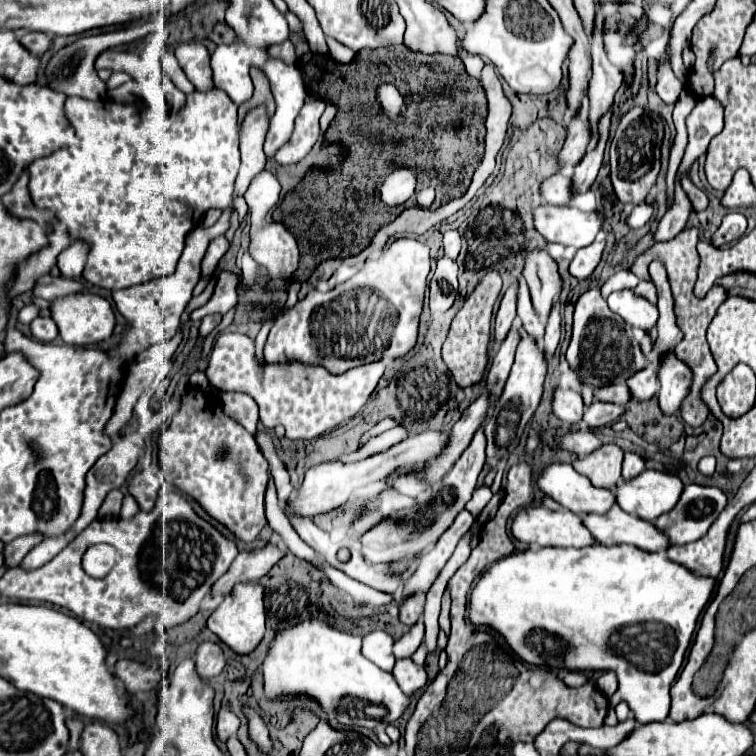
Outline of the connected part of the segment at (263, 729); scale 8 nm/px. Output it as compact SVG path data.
M245 708L245 714L249 718L249 736L259 744L259 748L263 752L271 752L273 744L271 744L269 730L267 730L267 724L263 722L263 718L259 714L255 714L251 708Z

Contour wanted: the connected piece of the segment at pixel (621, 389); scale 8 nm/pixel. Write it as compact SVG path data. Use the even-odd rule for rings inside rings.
M609 384L609 386L599 386L593 390L593 396L601 402L613 402L613 404L627 404L631 400L629 390L625 384Z

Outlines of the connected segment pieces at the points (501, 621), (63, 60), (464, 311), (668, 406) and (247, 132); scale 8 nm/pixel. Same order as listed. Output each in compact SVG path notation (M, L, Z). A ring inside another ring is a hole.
M593 544L585 548L539 548L513 552L493 566L489 566L475 582L469 594L467 622L473 628L489 628L503 636L505 644L517 658L531 666L559 668L607 668L619 678L619 690L611 706L625 700L637 722L659 722L669 716L669 688L675 680L685 650L691 642L697 618L711 598L715 580L695 576L685 566L671 562L663 552L645 552L629 544L603 546ZM543 630L561 638L565 644L555 648L539 648L527 644L527 636Z
M151 22L147 24L141 24L141 26L129 26L129 28L121 28L121 30L115 30L111 34L97 34L97 36L81 36L77 38L73 44L61 48L59 52L55 52L51 56L51 60L47 62L45 66L45 78L47 78L47 86L51 90L57 90L57 92L63 92L65 96L79 96L79 98L85 98L85 100L95 100L95 98L105 98L107 94L107 86L105 82L97 76L97 70L95 70L95 60L97 56L107 50L107 48L115 48L115 46L121 46L121 44L129 44L133 40L139 40L143 36L147 36L149 32L153 32L151 28Z
M495 270L487 272L485 278L475 288L475 292L459 308L459 312L453 318L453 324L449 328L447 340L443 344L443 360L445 360L451 376L455 378L455 382L463 388L477 384L487 366L487 344L491 340L491 334L489 334L491 310L493 310L495 298L499 296L499 290L501 290L501 276Z
M675 354L663 362L663 370L659 370L659 408L663 414L677 414L679 406L689 390L691 370L683 362L677 360Z
M265 108L251 110L241 124L241 130L239 130L241 168L235 180L235 194L239 196L245 194L251 180L265 168L263 142L265 142L267 130L269 130L269 118L265 114Z

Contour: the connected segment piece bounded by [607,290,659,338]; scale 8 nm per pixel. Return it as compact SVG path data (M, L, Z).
M633 290L613 292L607 300L609 300L609 308L615 314L619 314L623 320L627 320L633 328L641 328L655 338L653 326L655 326L655 318L659 318L659 314L653 304L649 304L645 298L635 296Z

